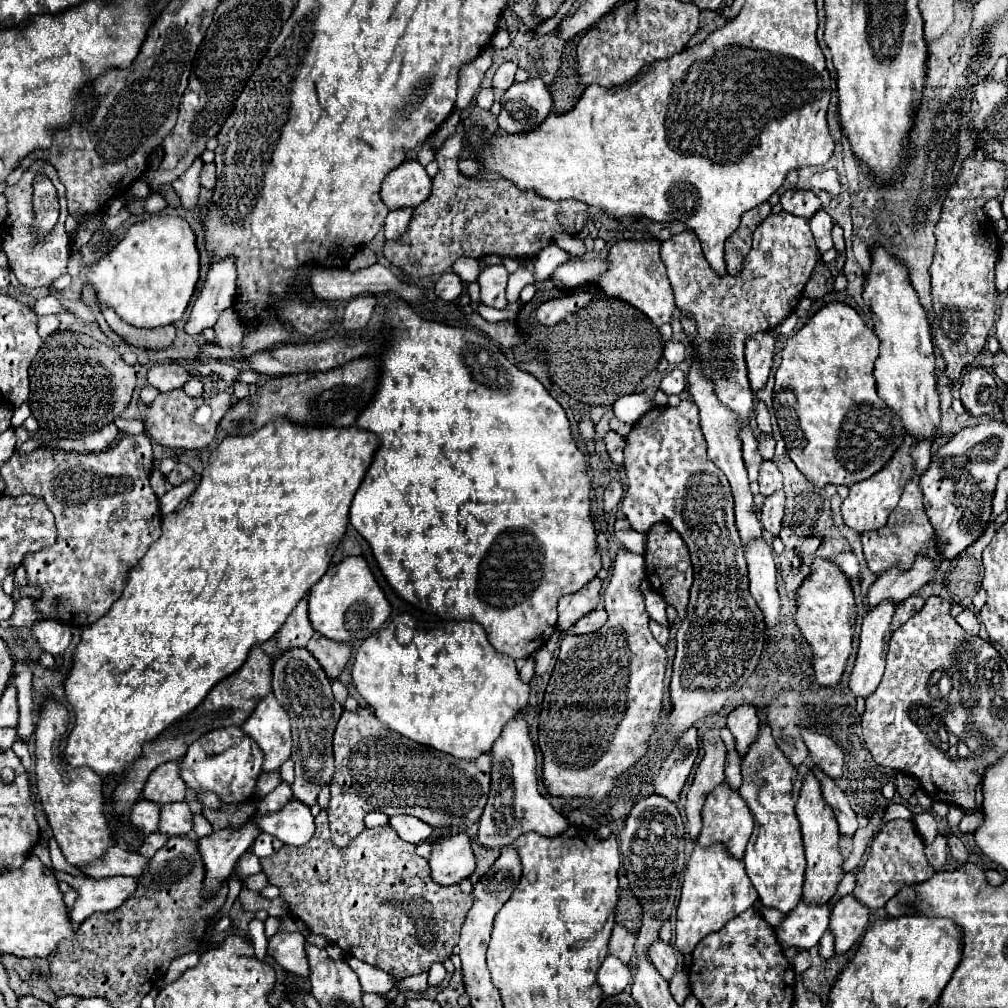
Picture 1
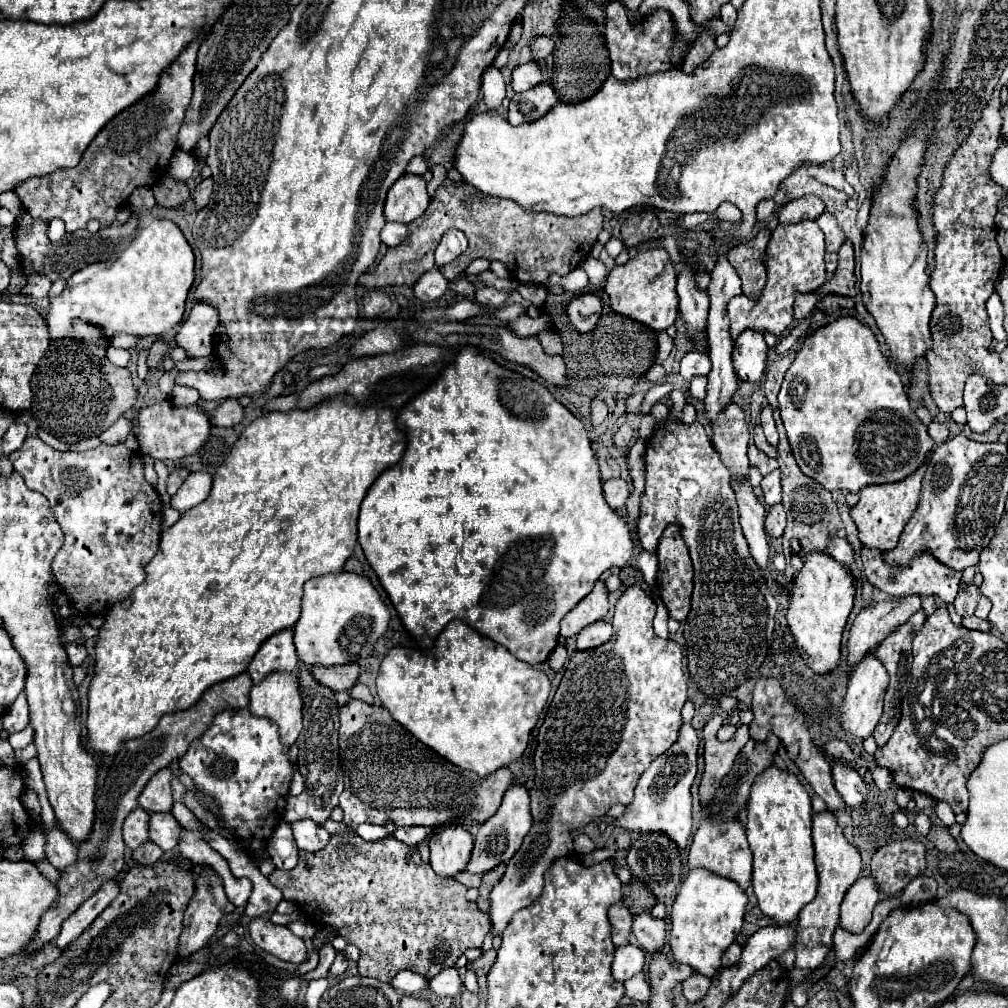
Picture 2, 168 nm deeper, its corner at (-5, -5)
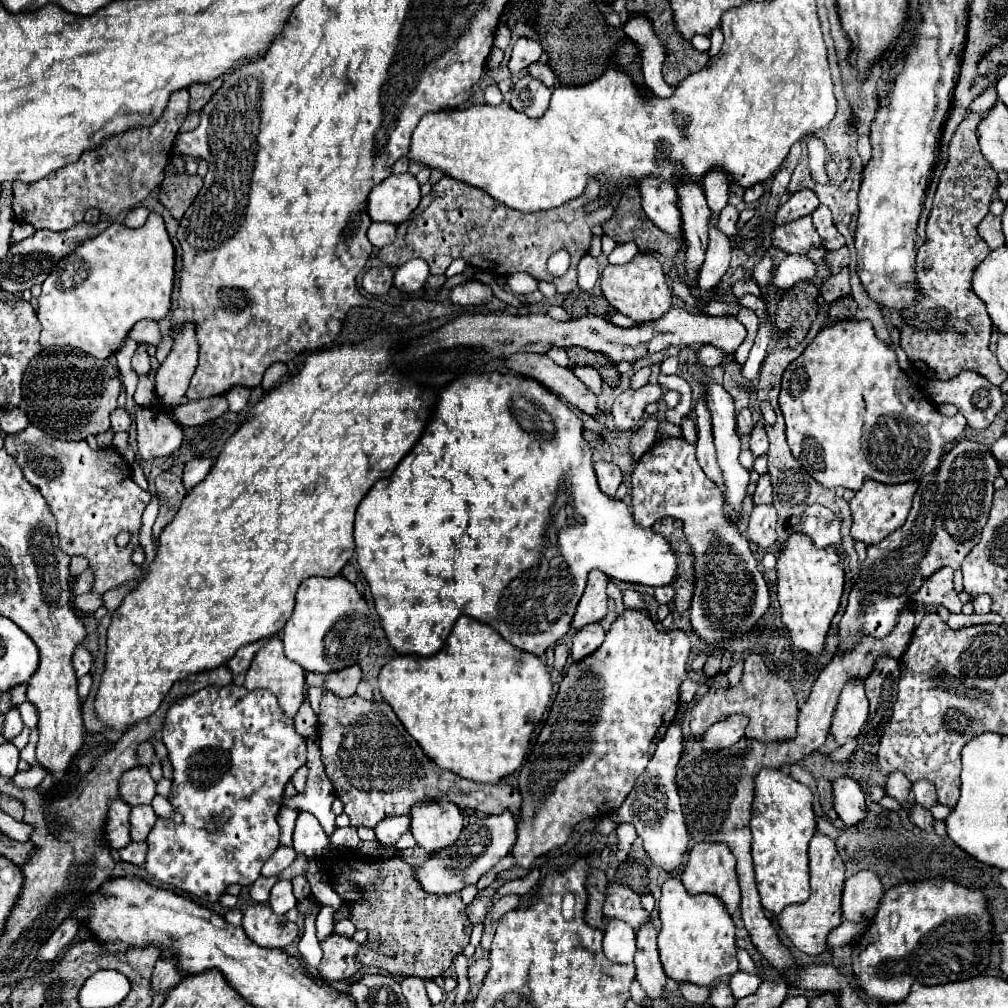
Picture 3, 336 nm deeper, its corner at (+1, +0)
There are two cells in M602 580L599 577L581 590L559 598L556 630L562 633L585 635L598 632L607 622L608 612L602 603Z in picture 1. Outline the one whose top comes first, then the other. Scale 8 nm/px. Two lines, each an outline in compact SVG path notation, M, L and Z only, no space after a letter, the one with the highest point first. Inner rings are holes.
M599 577L591 578L591 581L581 590L559 598L558 618L556 630L562 633L571 633L575 623L598 608L602 603L602 580Z
M599 606L594 611L591 611L591 613L583 615L572 627L571 633L574 635L585 635L598 632L598 629L603 628L603 625L607 622L607 618L607 610L603 606Z

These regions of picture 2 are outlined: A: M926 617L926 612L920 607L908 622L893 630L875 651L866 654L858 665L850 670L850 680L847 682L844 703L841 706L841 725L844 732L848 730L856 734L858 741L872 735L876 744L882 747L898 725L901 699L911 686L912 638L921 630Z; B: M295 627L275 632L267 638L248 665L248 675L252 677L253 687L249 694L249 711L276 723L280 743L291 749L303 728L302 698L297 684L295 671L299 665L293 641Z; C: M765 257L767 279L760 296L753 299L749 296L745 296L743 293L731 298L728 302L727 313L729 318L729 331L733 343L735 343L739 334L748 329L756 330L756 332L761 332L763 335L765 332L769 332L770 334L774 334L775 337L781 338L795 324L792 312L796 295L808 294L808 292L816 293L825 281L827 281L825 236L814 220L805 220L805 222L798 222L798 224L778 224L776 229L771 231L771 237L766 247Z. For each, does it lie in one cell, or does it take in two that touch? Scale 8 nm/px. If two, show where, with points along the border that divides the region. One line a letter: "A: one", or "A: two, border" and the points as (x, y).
A: two, border (875, 651), (875, 657), (887, 672), (888, 683), (882, 700), (882, 713), (871, 734)
B: two, border (294, 671), (274, 671), (253, 685)
C: one

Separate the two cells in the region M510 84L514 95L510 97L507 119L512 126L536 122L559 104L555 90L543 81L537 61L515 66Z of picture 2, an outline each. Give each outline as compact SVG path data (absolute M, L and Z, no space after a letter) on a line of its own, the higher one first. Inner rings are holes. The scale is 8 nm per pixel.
M530 61L514 67L514 71L511 73L510 84L512 84L513 93L521 93L531 90L538 84L541 84L542 81L543 76L537 61Z
M542 81L531 90L514 93L510 97L507 119L512 126L536 122L559 104L557 94L550 84Z

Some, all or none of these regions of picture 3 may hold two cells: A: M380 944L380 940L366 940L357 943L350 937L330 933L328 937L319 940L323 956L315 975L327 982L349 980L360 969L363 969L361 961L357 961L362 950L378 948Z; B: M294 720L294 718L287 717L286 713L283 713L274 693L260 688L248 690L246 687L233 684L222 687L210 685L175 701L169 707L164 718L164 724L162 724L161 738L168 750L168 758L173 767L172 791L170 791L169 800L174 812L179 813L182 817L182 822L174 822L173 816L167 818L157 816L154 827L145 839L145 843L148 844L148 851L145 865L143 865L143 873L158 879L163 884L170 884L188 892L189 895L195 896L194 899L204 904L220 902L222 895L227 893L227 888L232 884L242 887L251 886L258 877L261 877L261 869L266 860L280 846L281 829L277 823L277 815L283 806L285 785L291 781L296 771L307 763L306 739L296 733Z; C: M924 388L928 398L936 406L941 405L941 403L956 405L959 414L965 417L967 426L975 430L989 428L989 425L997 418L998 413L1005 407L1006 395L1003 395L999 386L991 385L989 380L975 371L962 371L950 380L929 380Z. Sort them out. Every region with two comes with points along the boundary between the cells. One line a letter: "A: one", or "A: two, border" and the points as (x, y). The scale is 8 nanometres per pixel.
A: one
B: one
C: one

